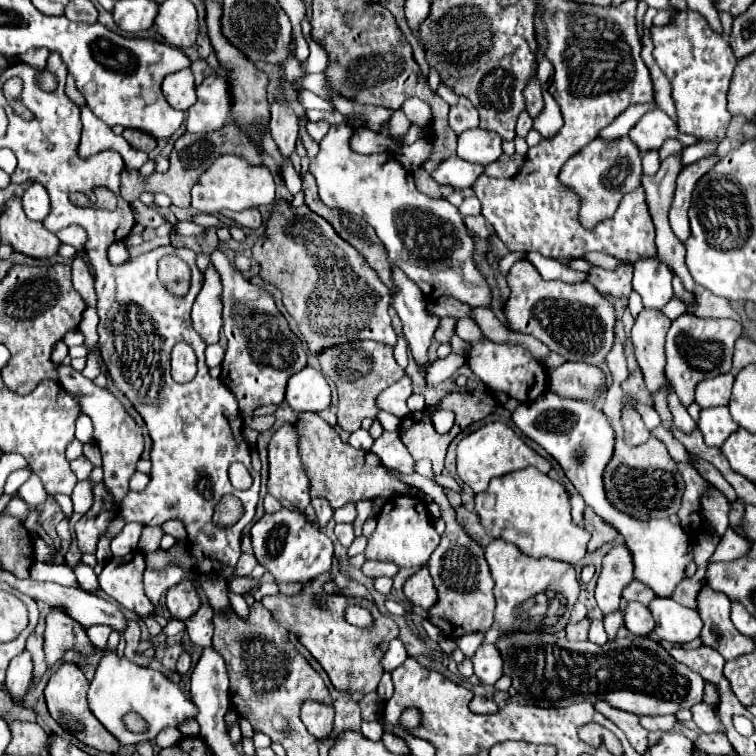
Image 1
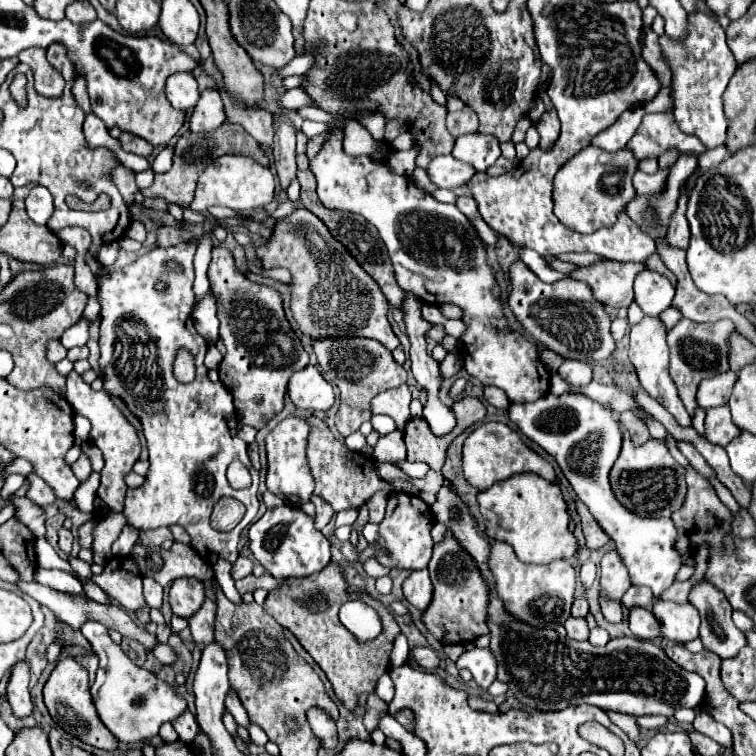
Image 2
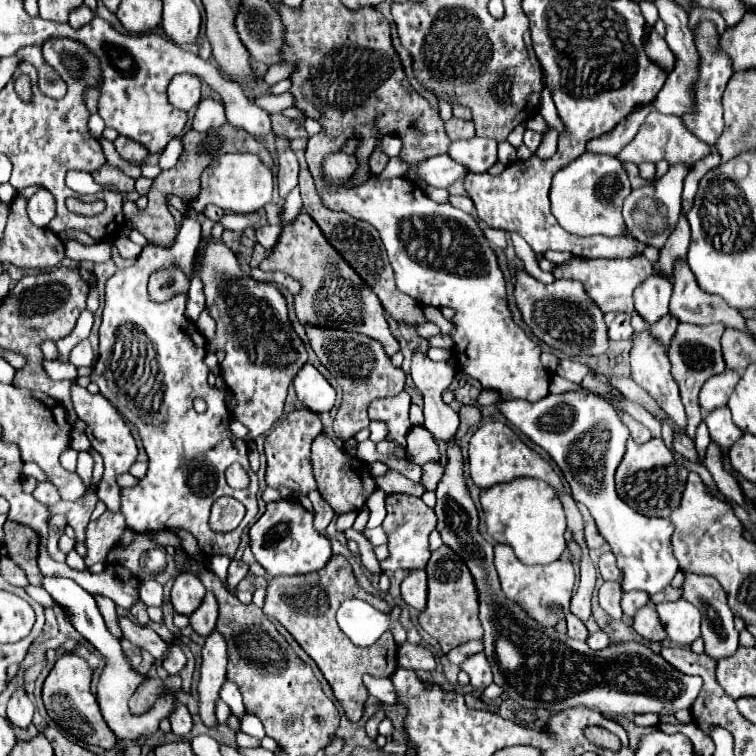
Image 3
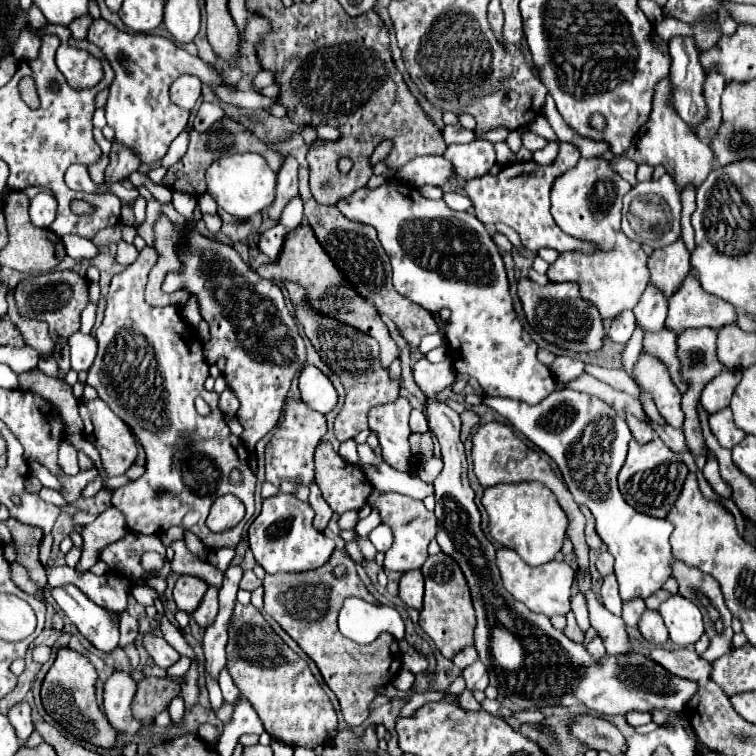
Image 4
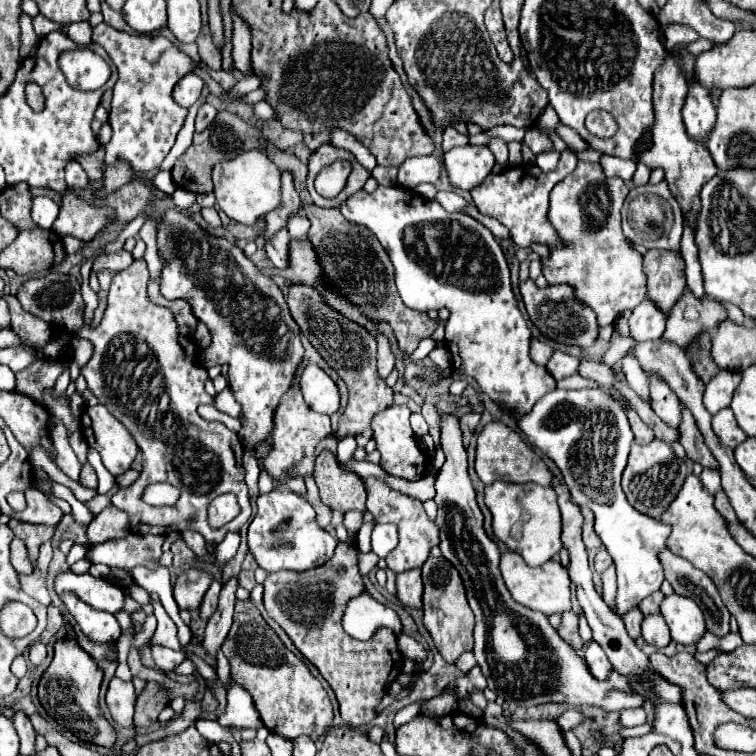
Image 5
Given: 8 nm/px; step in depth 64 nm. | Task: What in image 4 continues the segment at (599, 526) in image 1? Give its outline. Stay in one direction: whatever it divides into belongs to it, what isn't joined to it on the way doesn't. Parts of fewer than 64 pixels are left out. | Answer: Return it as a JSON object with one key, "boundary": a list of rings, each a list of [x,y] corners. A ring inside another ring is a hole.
{"boundary":[[[580,508],[580,510],[582,510],[582,514],[586,516],[586,542],[588,542],[588,546],[590,546],[592,550],[598,550],[598,548],[602,546],[602,540],[600,540],[600,536],[596,534],[594,518],[592,518],[592,514],[588,512],[588,508]]]}

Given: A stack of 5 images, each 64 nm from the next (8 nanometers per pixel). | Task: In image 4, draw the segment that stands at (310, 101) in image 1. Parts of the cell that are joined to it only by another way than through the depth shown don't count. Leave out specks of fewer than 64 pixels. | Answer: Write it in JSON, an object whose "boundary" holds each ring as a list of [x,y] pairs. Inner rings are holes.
{"boundary":[[[214,88],[220,100],[232,104],[232,106],[242,106],[242,108],[258,108],[258,110],[268,110],[270,106],[278,104],[278,98],[266,98],[260,92],[226,92],[224,88]]]}

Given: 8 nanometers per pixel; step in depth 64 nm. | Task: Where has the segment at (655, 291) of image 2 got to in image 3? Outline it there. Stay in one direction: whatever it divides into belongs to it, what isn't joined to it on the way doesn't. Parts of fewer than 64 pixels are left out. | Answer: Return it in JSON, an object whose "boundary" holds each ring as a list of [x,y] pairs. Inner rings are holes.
{"boundary":[[[648,276],[634,292],[636,312],[648,322],[654,324],[668,312],[668,302],[672,296],[672,284],[662,276]]]}

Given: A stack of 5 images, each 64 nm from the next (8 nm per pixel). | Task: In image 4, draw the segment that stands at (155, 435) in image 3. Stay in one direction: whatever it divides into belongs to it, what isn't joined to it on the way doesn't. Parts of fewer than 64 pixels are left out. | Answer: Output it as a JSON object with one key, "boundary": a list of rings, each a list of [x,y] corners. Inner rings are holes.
{"boundary":[[[173,192],[172,203],[174,208],[186,218],[183,228],[194,228],[194,222],[190,218],[192,218],[191,215],[197,205],[196,196],[190,196],[182,192]],[[146,246],[134,264],[130,264],[124,272],[116,274],[110,282],[108,290],[108,306],[104,314],[104,322],[96,330],[96,342],[98,342],[98,356],[94,364],[88,370],[88,384],[98,390],[98,396],[134,430],[136,438],[144,446],[146,452],[146,472],[142,478],[114,490],[112,494],[112,504],[126,516],[128,528],[132,532],[142,532],[142,534],[158,534],[166,532],[170,526],[182,526],[186,530],[192,530],[206,548],[236,548],[240,538],[242,538],[242,528],[244,524],[252,518],[254,514],[254,488],[256,488],[256,476],[248,466],[248,452],[240,440],[232,440],[230,428],[224,420],[224,412],[218,408],[220,394],[218,392],[208,392],[204,388],[204,380],[208,378],[208,366],[202,350],[202,342],[198,340],[196,332],[188,326],[186,320],[180,316],[178,306],[150,306],[144,300],[144,288],[148,280],[148,272],[152,266],[158,262],[158,252],[156,248]],[[170,376],[174,376],[170,380]],[[202,396],[208,406],[212,408],[208,416],[200,416],[194,410],[194,398]],[[194,444],[194,448],[192,448]],[[236,466],[246,466],[244,474],[244,484],[242,486],[232,486],[226,478],[228,472]],[[220,494],[234,494],[238,496],[244,506],[246,506],[246,516],[244,520],[226,532],[210,532],[206,528],[206,516],[212,506],[212,502]],[[188,514],[194,514],[196,520],[188,522]]]}

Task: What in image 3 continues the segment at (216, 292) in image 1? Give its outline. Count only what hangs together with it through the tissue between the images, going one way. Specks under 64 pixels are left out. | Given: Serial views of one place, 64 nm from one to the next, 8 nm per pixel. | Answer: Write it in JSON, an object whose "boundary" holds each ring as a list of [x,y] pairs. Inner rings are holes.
{"boundary":[[[208,308],[202,310],[196,326],[198,326],[198,330],[204,334],[206,340],[212,340],[212,338],[216,336],[216,322],[214,322],[214,318],[210,316],[210,310],[208,310]]]}

